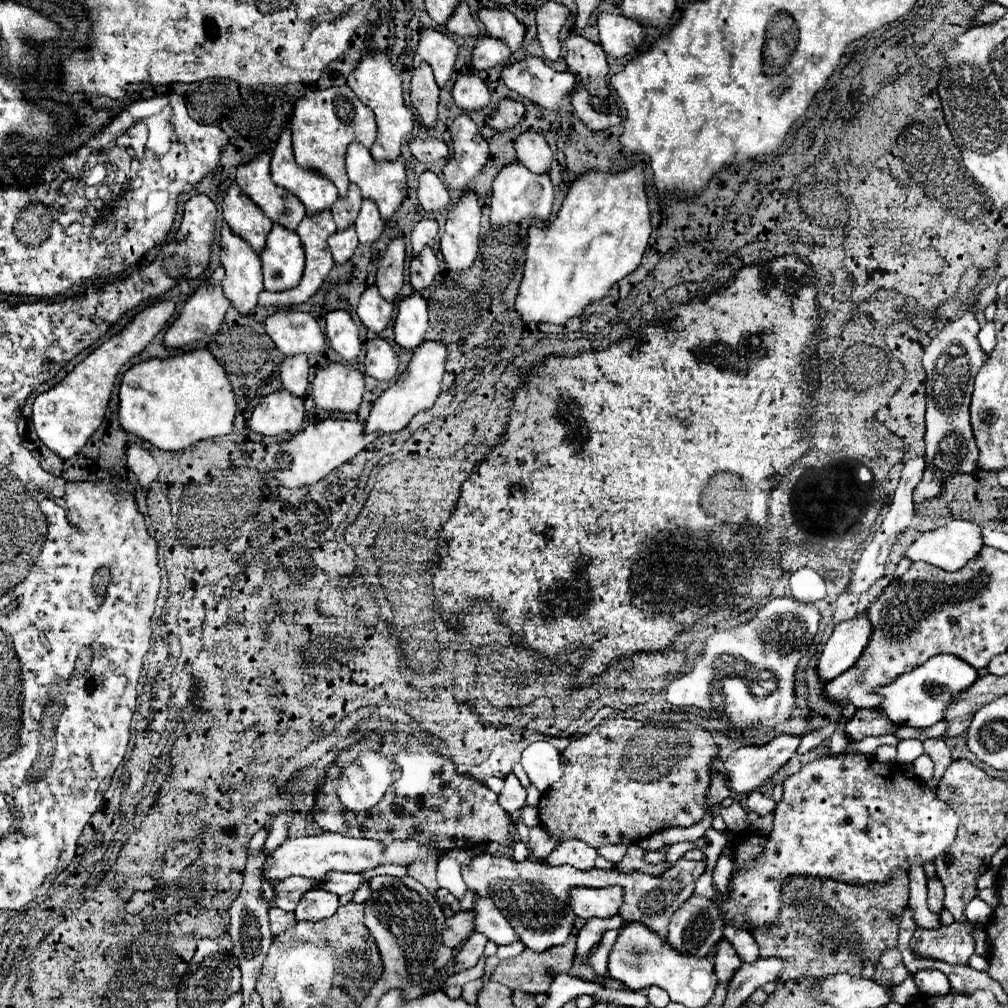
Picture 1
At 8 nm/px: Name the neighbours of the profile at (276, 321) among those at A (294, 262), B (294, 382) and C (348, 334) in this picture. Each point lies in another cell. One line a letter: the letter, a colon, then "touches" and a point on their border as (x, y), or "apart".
A: apart
B: touches (298, 354)
C: touches (326, 337)

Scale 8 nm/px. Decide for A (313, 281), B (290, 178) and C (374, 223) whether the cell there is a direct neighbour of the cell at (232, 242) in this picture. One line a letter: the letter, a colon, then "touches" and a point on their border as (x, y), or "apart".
A: touches (258, 297)
B: apart
C: apart

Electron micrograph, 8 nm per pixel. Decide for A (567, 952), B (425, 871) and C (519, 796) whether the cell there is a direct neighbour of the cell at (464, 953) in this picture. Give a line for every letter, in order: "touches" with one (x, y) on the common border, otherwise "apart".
A: apart
B: apart
C: apart

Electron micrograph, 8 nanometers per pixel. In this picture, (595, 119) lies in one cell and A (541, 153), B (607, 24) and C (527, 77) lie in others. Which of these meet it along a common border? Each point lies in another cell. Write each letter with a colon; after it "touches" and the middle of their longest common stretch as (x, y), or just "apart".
A: apart
B: touches (603, 48)
C: touches (576, 81)

